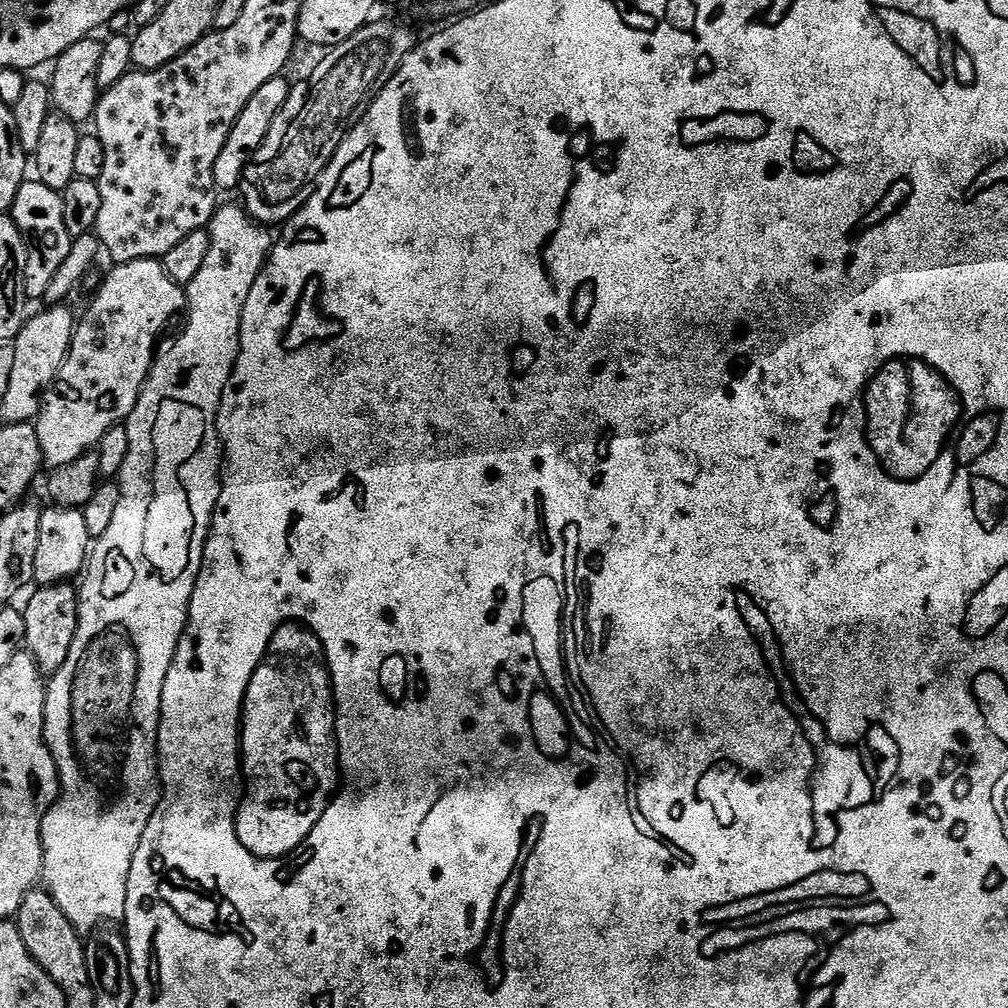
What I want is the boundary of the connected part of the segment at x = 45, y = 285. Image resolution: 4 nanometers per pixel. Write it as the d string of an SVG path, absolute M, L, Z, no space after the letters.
M28 178L14 198L10 215L28 247L24 295L32 302L43 301L46 290L50 290L50 281L54 279L54 273L69 256L74 239L66 230L66 221L62 214L62 198L60 193L50 190L50 186L46 186L39 178Z

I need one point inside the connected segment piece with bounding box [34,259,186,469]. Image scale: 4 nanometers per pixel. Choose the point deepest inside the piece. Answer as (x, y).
(108, 363)

